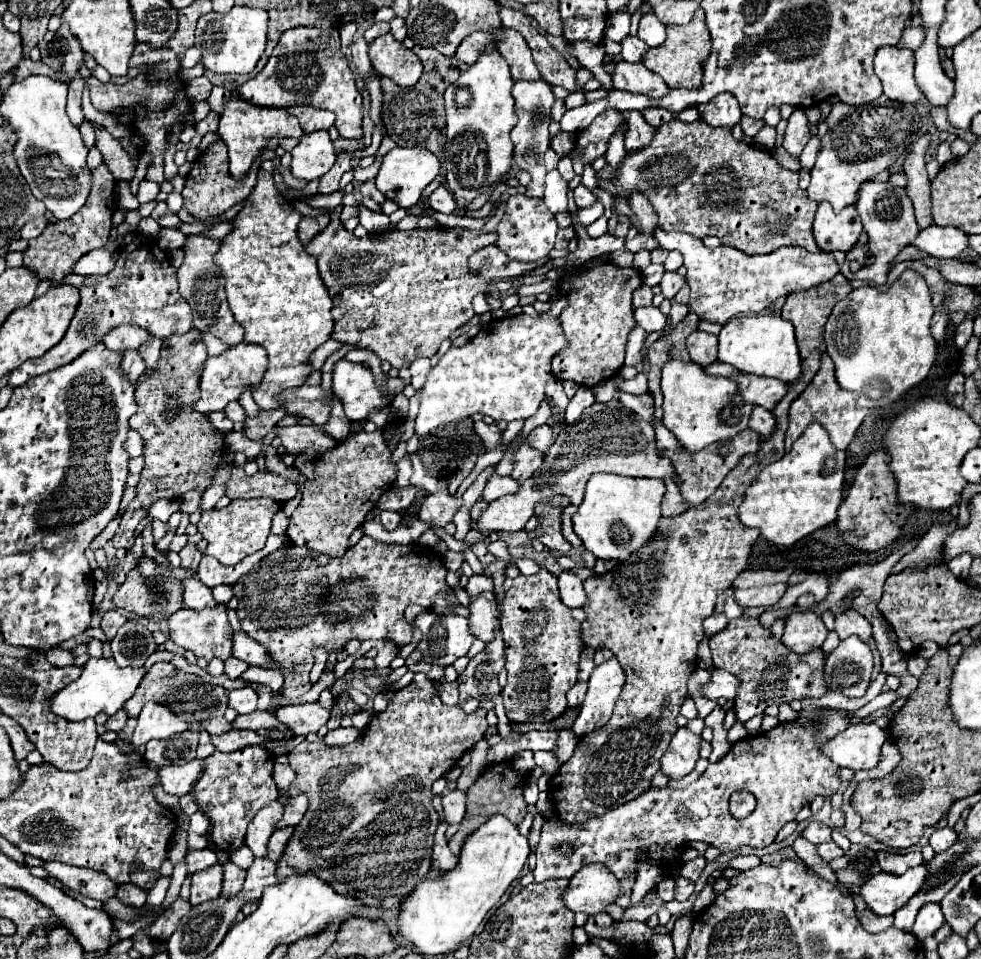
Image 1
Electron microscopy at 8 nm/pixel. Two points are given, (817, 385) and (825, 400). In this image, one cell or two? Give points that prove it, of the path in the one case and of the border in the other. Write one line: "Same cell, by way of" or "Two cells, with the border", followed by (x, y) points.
Same cell, by way of (823, 393)

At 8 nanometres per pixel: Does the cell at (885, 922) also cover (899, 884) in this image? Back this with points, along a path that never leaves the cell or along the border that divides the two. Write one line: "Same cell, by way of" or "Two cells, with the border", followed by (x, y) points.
Two cells, with the border (859, 894), (860, 897), (862, 897), (863, 902), (866, 902), (866, 905), (876, 915), (893, 915)

